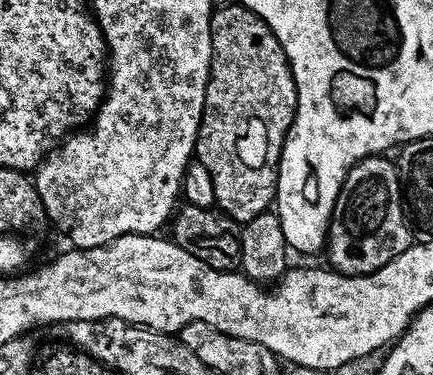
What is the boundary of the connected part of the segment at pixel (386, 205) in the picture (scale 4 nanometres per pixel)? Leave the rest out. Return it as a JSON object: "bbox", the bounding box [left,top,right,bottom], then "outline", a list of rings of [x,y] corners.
{"bbox":[324,155,412,277],"outline":[[[375,155],[357,161],[348,171],[342,184],[342,190],[334,204],[330,216],[328,240],[324,246],[325,256],[330,256],[329,268],[336,273],[347,273],[350,277],[359,277],[365,273],[384,267],[396,255],[404,252],[412,243],[410,228],[406,225],[406,216],[402,210],[402,192],[398,186],[398,166],[389,156]]]}

